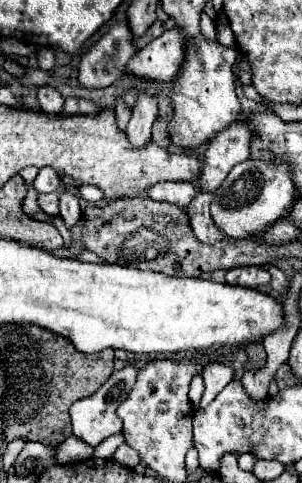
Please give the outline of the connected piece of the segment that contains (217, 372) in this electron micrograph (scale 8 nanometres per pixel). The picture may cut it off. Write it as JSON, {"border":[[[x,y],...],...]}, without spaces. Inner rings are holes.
{"border":[[[209,364],[205,370],[205,392],[201,398],[201,408],[205,408],[213,398],[235,378],[233,366],[225,364]]]}

